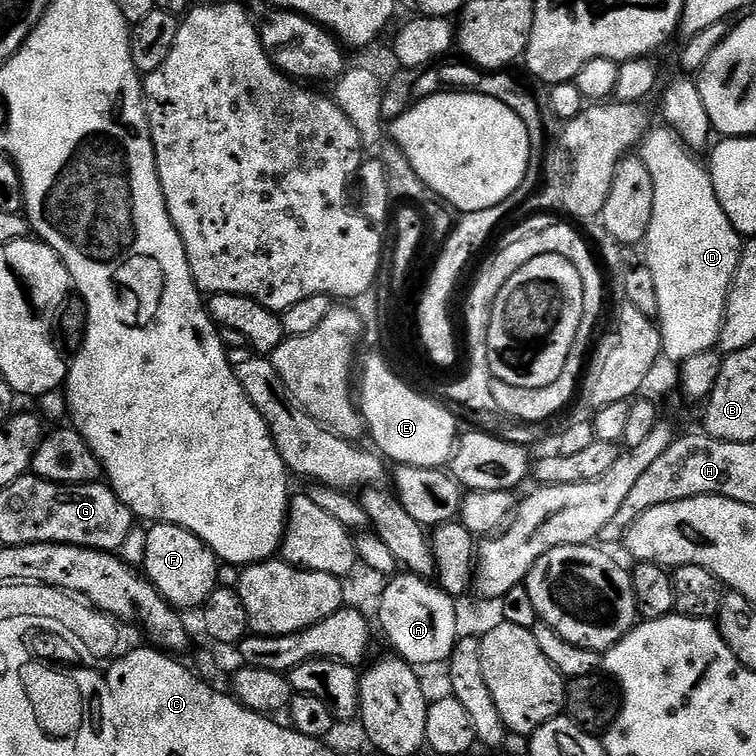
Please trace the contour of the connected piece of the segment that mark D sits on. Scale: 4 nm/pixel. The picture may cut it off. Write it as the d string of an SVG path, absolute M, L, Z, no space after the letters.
M667 126L649 131L638 148L638 155L650 170L650 182L654 182L654 210L650 214L650 226L644 235L643 259L650 274L654 274L654 286L658 290L658 327L665 357L683 362L703 352L713 351L720 339L724 325L724 307L734 274L740 265L742 237L726 218L714 190L711 171L699 164L697 157L680 143L680 137Z

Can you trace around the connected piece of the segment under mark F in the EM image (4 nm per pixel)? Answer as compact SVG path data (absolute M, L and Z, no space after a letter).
M153 523L147 529L147 533L146 554L142 565L147 579L151 580L152 585L159 590L160 595L173 608L177 610L185 610L184 608L199 609L204 601L208 599L209 594L218 586L218 580L216 580L216 567L218 567L216 555L197 536L190 534L185 528L179 528L173 524Z

